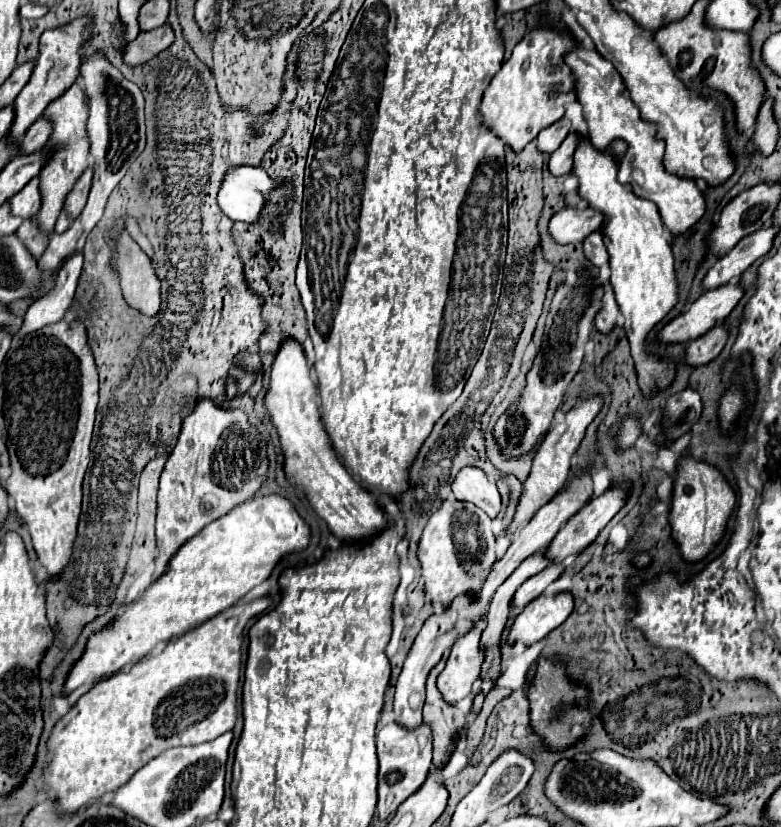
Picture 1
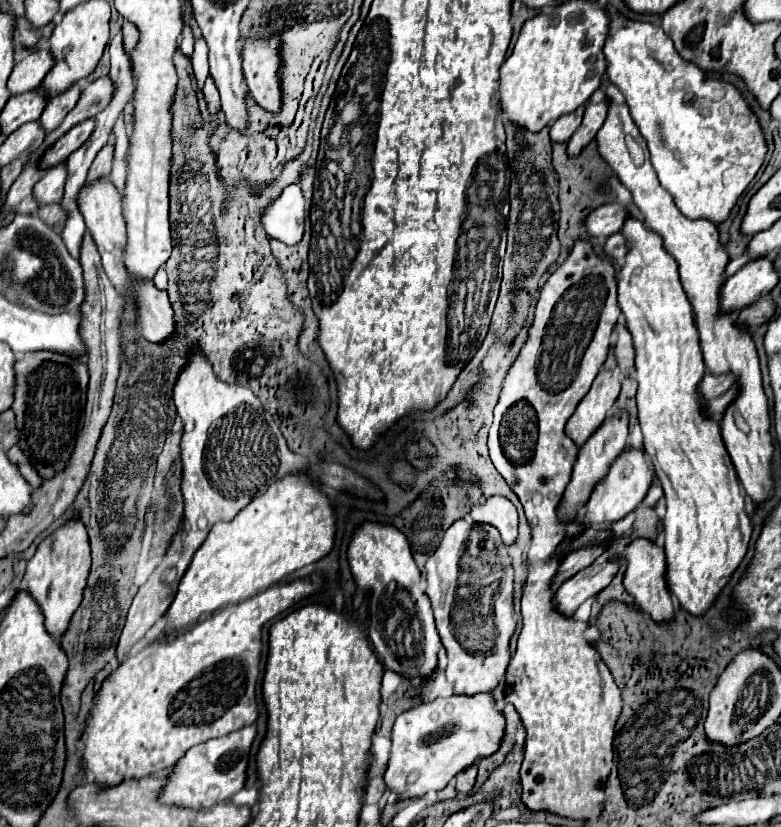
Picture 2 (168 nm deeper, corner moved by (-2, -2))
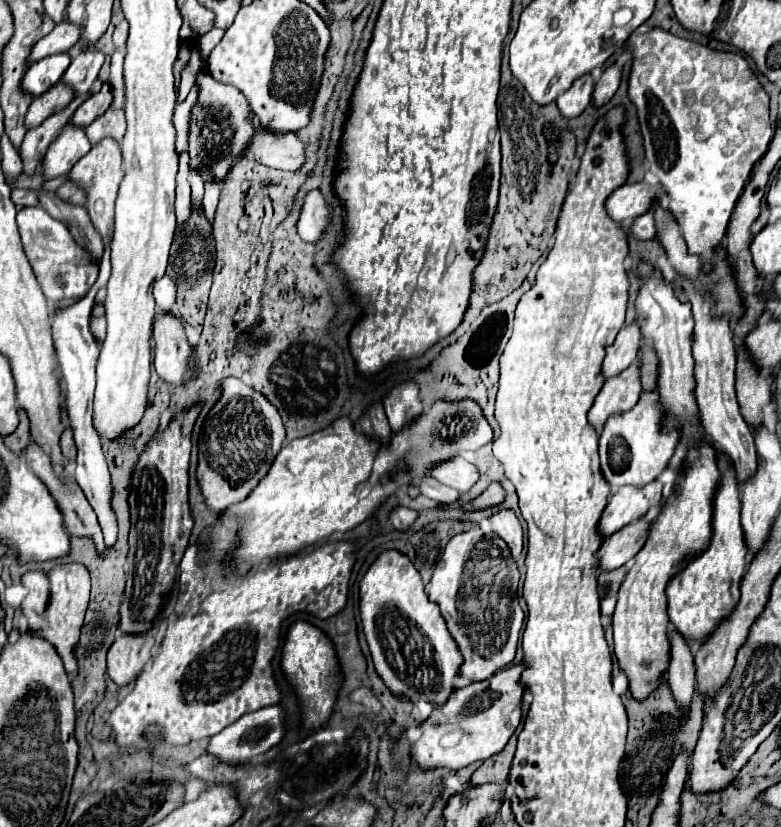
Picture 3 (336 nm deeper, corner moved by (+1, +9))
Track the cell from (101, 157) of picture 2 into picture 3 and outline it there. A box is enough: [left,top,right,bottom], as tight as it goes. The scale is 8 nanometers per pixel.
[85,110,125,146]

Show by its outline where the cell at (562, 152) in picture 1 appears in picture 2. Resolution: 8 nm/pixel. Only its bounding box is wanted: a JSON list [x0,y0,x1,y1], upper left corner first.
[568,99,608,155]

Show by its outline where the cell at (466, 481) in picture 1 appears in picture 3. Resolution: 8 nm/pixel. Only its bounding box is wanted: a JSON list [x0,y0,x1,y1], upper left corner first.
[489,506,523,558]

